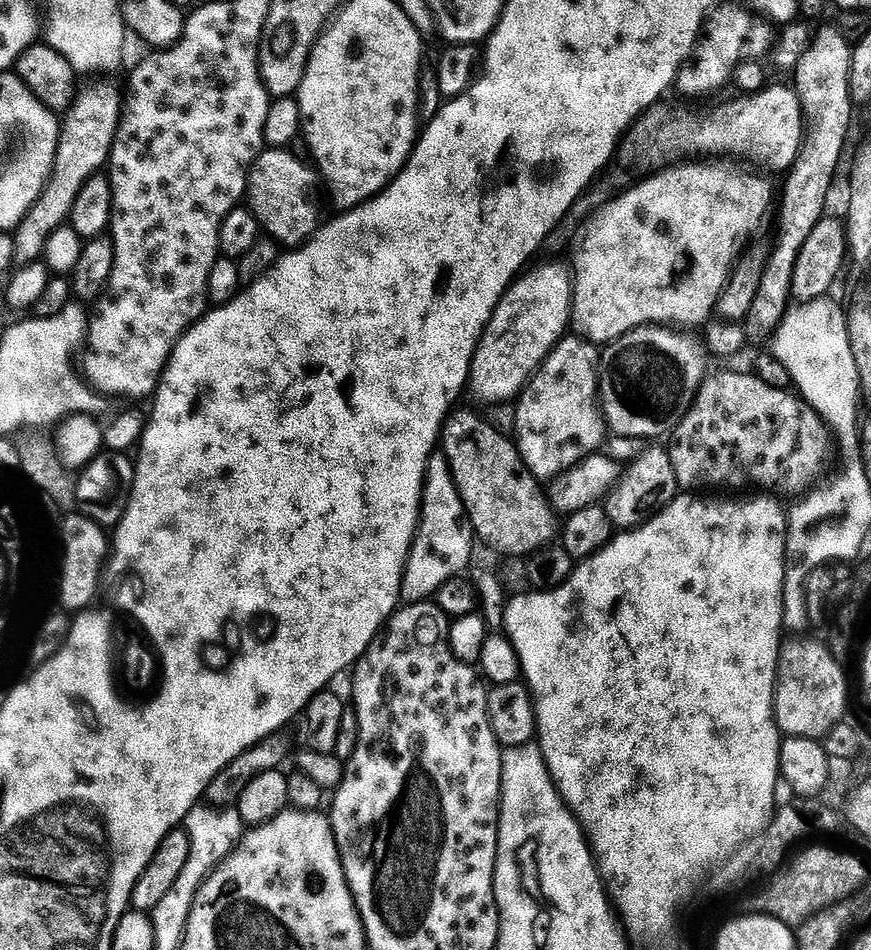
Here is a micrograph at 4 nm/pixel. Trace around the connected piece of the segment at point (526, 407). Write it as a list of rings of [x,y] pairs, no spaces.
[[[575,334],[565,335],[553,348],[552,353],[544,359],[544,363],[532,375],[531,380],[524,385],[524,390],[518,397],[514,408],[514,443],[519,448],[526,466],[541,482],[555,480],[557,476],[564,475],[582,463],[586,457],[601,451],[600,443],[604,440],[604,432],[606,436],[606,425],[598,403],[598,365],[601,355],[601,349],[592,341]]]

